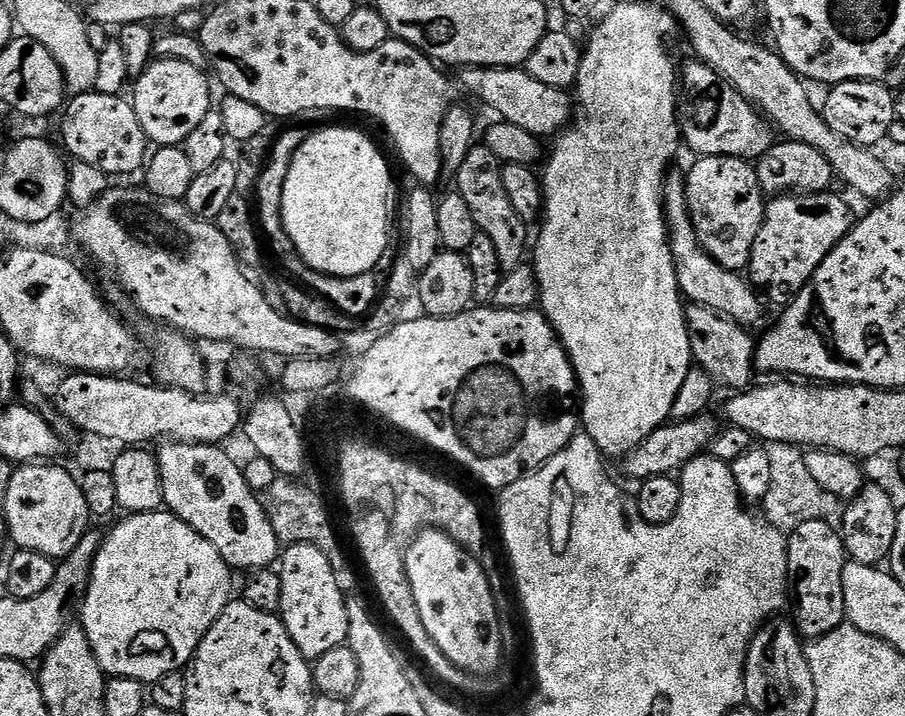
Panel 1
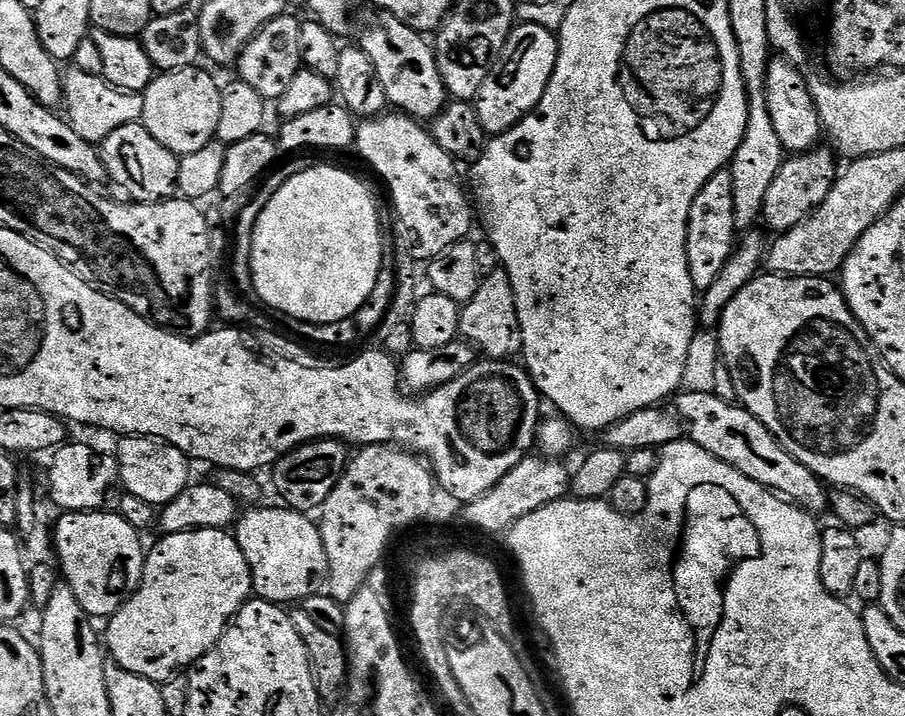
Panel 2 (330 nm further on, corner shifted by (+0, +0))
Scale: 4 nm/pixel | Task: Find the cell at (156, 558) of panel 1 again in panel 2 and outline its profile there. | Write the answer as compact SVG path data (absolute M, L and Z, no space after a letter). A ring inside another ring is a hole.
M199 528L193 532L179 532L178 534L164 534L159 537L161 540L156 545L147 549L144 558L144 573L140 578L140 584L133 592L132 597L121 606L113 616L107 617L108 624L108 640L106 636L106 652L110 657L111 663L117 664L122 670L126 670L130 674L138 674L147 680L155 680L163 682L177 675L181 670L191 669L196 661L212 649L212 647L220 641L222 634L227 630L229 624L232 623L237 612L248 603L253 595L252 590L252 571L246 562L246 554L242 554L242 550L238 546L235 535L231 531L222 528Z

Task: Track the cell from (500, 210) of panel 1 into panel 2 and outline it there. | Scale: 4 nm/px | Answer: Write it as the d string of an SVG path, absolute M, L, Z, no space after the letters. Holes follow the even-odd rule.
M503 270L491 272L481 279L474 298L460 310L460 336L467 340L481 357L507 360L523 349L522 326L518 322L518 306L514 286Z

